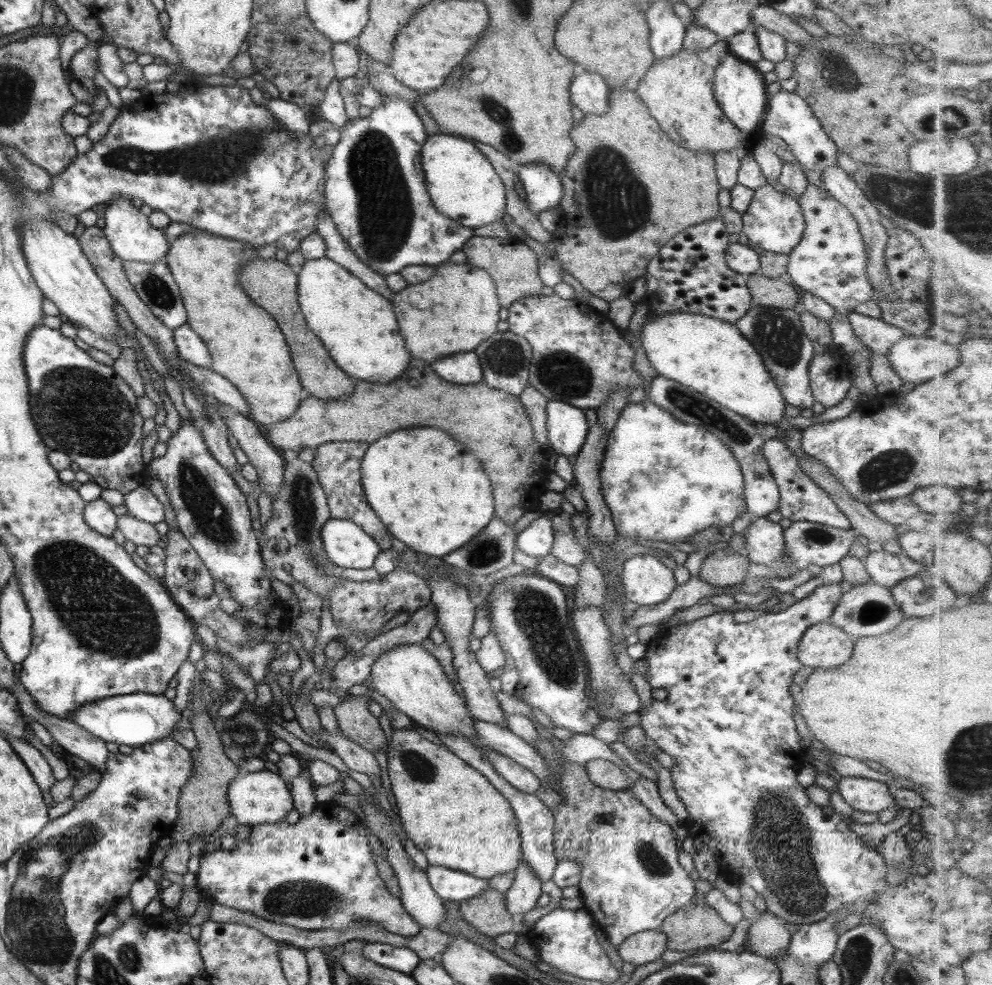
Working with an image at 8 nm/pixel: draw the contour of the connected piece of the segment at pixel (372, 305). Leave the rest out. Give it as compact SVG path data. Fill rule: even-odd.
M327 257L304 261L302 267L296 269L296 275L297 300L306 325L321 340L323 348L339 369L355 381L373 382L373 384L385 384L403 374L409 360L409 352L405 350L391 304L383 296L369 289L347 269Z

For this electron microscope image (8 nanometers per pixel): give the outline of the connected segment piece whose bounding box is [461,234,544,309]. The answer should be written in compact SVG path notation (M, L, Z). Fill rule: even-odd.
M472 234L471 238L461 247L465 253L466 263L485 270L493 279L495 294L501 308L508 309L511 303L525 297L536 297L541 294L543 282L538 276L537 258L521 240L507 238L481 237Z

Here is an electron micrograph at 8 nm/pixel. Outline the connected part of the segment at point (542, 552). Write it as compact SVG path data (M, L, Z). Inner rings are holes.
M543 513L516 535L514 545L525 554L540 559L550 554L553 536L549 516Z

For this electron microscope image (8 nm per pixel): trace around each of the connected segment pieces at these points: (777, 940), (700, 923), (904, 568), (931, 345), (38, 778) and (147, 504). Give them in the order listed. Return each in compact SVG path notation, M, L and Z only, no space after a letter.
M763 911L749 923L745 950L750 954L773 957L789 948L791 933L777 917Z
M697 880L694 886L696 898L688 906L667 916L659 925L658 931L666 937L666 950L683 952L707 946L719 946L731 937L733 927L723 922L719 914L705 904L702 898L704 890L706 889L705 884Z
M885 550L868 552L862 563L869 578L888 589L903 578L920 576L924 572L921 564L913 562L903 553L893 554Z
M907 335L899 338L891 348L887 348L885 354L891 369L897 373L902 383L918 385L928 381L930 378L937 378L937 375L947 376L961 364L962 354L957 344L951 344L945 339L938 341L927 336Z
M7 734L4 736L12 745L13 750L16 751L24 761L24 765L28 767L28 770L32 773L37 786L40 787L41 790L49 791L49 788L55 784L56 780L53 778L53 775L51 775L51 769L49 769L49 765L47 765L45 759L41 756L41 753L29 743L21 742L21 740L15 738L15 736L7 736Z
M144 485L127 492L123 498L123 506L133 518L151 525L164 522L163 506Z

